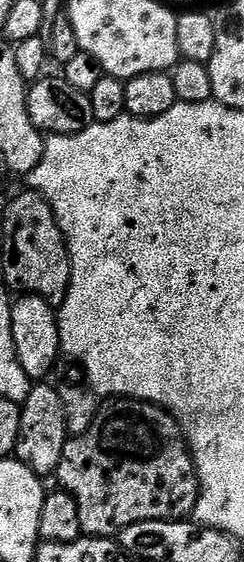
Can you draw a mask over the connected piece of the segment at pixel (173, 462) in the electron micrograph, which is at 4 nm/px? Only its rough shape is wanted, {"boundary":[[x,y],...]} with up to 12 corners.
{"boundary":[[112,397],[54,479],[88,537],[188,519],[200,482],[173,415]]}

